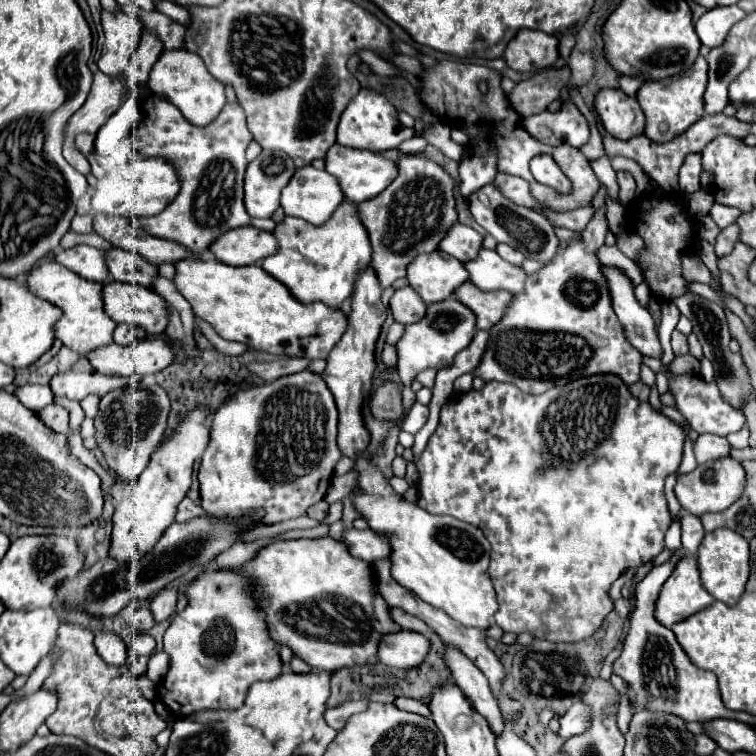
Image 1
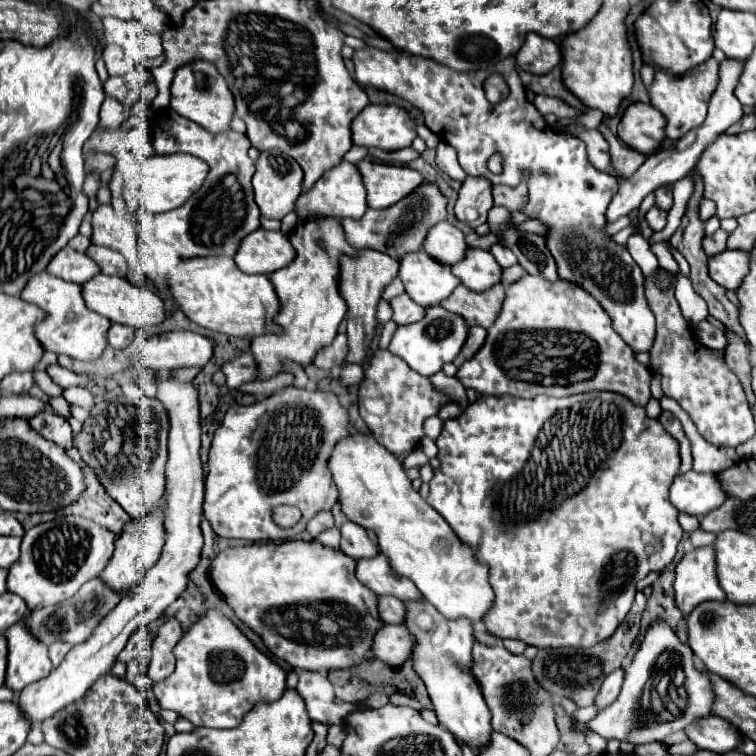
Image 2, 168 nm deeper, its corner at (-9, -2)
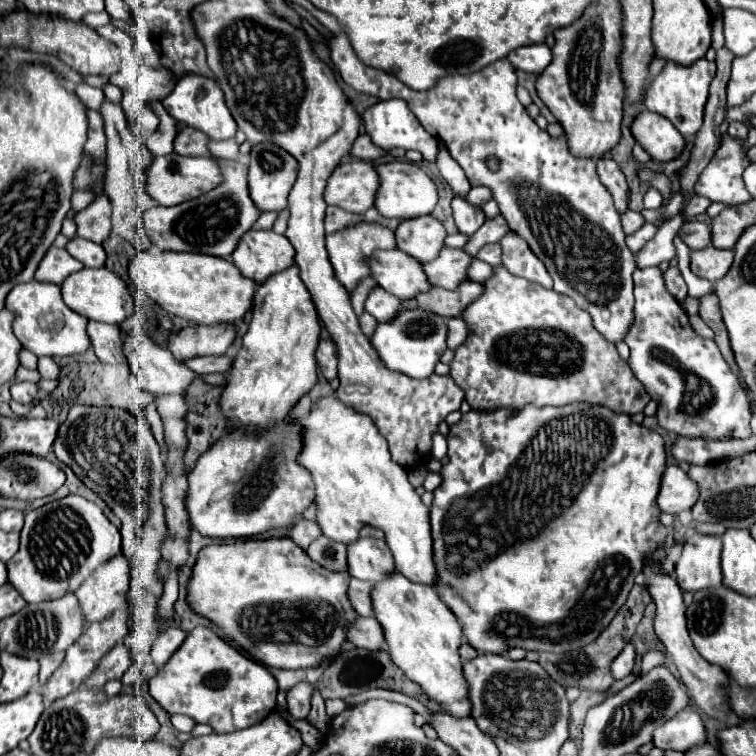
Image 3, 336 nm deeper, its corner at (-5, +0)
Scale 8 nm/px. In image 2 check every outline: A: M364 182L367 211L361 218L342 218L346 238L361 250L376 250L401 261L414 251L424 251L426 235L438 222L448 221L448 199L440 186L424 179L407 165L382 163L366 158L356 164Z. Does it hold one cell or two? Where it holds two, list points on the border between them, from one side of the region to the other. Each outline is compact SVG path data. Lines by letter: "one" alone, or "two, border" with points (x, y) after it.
A: two, border (425, 180), (392, 205), (383, 208), (367, 207)

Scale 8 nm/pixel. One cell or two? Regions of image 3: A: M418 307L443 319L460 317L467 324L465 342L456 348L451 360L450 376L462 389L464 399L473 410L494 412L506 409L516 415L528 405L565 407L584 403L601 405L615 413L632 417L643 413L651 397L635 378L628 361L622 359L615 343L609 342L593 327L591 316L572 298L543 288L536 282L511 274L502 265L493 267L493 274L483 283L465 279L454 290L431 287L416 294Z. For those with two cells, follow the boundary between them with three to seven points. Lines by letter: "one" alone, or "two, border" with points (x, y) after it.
A: two, border (482, 283), (481, 293), (462, 311), (460, 317)

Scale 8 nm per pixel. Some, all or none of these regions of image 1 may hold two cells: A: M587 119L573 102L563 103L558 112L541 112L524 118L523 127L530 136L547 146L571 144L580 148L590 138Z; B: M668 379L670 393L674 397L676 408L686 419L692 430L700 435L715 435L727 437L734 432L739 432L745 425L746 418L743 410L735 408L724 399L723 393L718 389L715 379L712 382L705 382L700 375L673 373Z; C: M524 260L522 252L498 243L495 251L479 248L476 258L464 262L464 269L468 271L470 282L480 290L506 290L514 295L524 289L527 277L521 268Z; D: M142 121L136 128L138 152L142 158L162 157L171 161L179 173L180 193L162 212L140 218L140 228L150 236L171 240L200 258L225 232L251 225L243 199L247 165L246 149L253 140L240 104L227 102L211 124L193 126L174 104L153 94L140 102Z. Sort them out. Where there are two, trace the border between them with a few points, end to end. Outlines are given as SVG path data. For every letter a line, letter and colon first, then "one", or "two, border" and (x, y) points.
A: one
B: one
C: two, border (494, 251), (508, 262), (520, 267)
D: one

